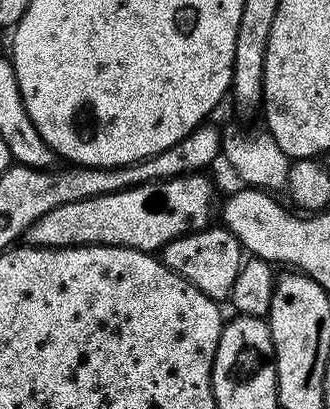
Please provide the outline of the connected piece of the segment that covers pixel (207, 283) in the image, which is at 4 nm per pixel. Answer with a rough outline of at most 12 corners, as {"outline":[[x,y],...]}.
{"outline":[[228,228],[186,232],[165,267],[216,302],[230,297],[245,249]]}

